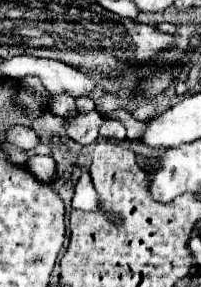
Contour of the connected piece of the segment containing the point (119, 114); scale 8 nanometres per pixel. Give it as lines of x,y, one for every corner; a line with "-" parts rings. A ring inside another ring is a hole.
98,110
102,118
114,118
114,120
120,120
124,124
124,128
128,130
128,140
138,140
140,134
146,130
146,122
138,122
132,118
132,114
124,112
124,110
112,110
112,112
102,112

